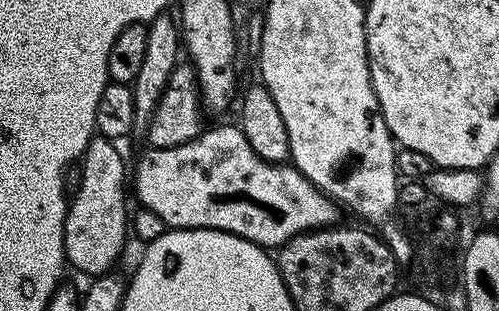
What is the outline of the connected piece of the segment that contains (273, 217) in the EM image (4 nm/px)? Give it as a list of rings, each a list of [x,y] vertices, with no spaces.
[[[238,125],[203,130],[191,143],[179,147],[146,149],[138,161],[138,199],[146,211],[163,219],[167,228],[207,227],[210,231],[227,231],[263,249],[277,249],[297,235],[333,227],[339,222],[340,212],[339,204],[305,179],[297,167],[269,163],[258,156]]]

